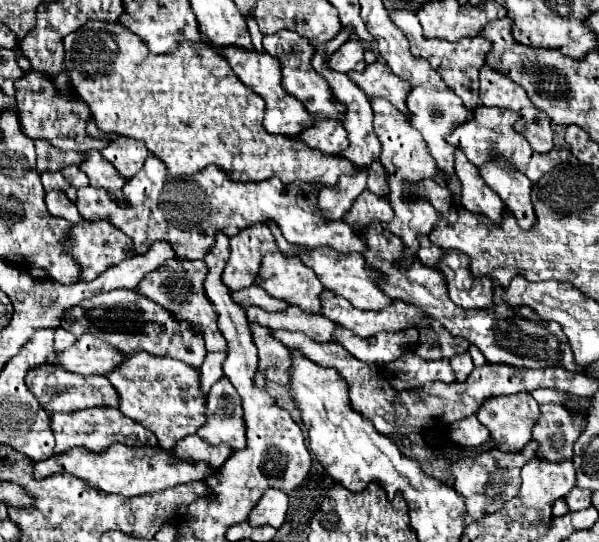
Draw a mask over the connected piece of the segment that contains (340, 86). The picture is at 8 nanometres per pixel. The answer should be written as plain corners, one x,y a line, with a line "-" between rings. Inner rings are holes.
341,29
335,39
331,39
331,41
327,41
327,43
319,45
319,47
315,49
315,55
313,55
313,61
311,61
311,63
313,63
313,69
329,83
331,93
335,95
335,101
339,101
339,105
343,105
343,107
347,109
347,113
343,113
343,127
345,127
345,131
349,133
349,147
347,147
341,155
347,157
347,159
351,159
355,165
365,167
365,165
371,165
373,161
377,161
377,159
379,159
379,153
381,153
379,139
375,137
375,131
373,131
373,113
371,113
369,99
363,95
363,91
361,91
347,75
337,73
337,71
331,71
331,69
327,69
327,65
325,65
327,57
329,57
331,53
335,53
335,49
339,49
339,47
349,39
349,35
351,35
351,29

